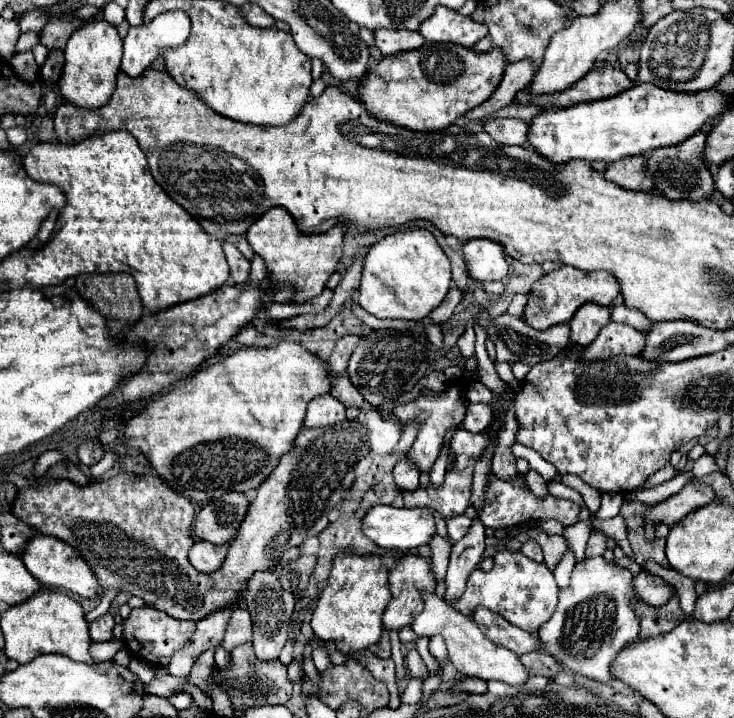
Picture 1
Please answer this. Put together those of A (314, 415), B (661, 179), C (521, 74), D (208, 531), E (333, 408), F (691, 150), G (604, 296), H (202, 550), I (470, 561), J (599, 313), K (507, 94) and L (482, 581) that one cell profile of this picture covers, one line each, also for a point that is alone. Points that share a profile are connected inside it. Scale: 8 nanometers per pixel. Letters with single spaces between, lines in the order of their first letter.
A E
B F
C K
D
G
H
I
J
L

